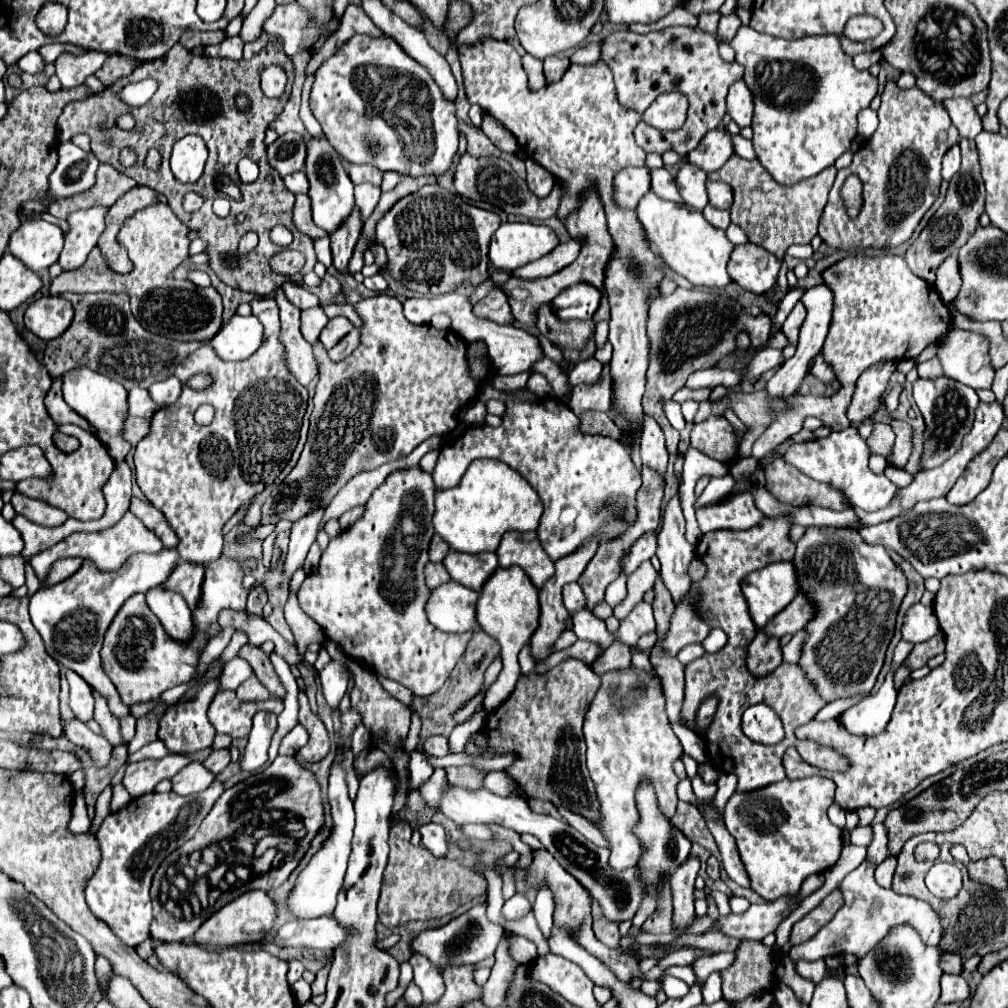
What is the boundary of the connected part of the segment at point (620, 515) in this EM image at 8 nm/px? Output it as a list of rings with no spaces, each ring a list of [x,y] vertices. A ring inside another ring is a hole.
[[[546,397],[546,399],[536,401],[534,405],[524,403],[524,401],[506,403],[506,413],[502,417],[500,427],[482,427],[482,425],[470,427],[460,439],[440,449],[440,455],[438,455],[434,473],[432,473],[438,489],[450,489],[458,485],[468,465],[480,457],[504,461],[508,467],[518,471],[542,499],[544,513],[540,517],[540,525],[536,533],[542,543],[542,549],[552,561],[562,559],[564,555],[570,555],[590,537],[608,541],[608,539],[614,539],[614,535],[620,535],[624,527],[632,523],[632,499],[642,483],[640,471],[634,467],[630,453],[626,447],[622,447],[622,443],[606,435],[580,433],[576,429],[578,427],[576,415],[574,413],[558,415],[558,409],[568,409],[558,397]]]

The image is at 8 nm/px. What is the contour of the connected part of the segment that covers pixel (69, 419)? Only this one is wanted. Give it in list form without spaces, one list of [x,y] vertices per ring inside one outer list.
[[[56,379],[56,381],[52,383],[48,395],[46,395],[46,409],[48,409],[50,417],[52,417],[58,425],[60,425],[60,423],[62,423],[62,425],[64,425],[64,423],[72,423],[72,425],[78,425],[78,427],[86,429],[88,433],[96,435],[96,429],[94,429],[88,421],[84,421],[76,411],[72,411],[72,409],[64,403],[60,387],[62,387],[62,383],[60,383],[60,379]]]

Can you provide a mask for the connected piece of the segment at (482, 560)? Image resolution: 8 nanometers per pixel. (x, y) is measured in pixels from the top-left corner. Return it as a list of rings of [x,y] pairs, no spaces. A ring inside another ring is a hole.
[[[450,551],[442,561],[446,571],[450,573],[452,581],[480,591],[486,579],[498,569],[496,553],[460,553]]]

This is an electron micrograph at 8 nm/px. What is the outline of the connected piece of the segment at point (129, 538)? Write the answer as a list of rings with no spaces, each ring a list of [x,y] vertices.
[[[130,511],[110,529],[98,531],[98,533],[72,533],[66,539],[62,539],[58,545],[52,545],[38,555],[32,557],[32,569],[38,577],[38,573],[48,573],[52,563],[58,559],[66,557],[80,557],[80,559],[90,559],[94,565],[102,571],[114,571],[124,564],[124,559],[134,555],[134,553],[160,553],[164,548],[162,541]]]

